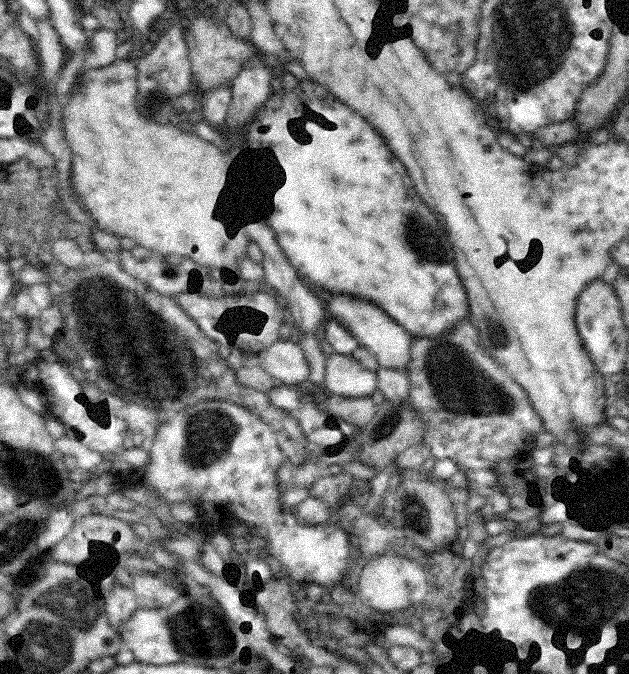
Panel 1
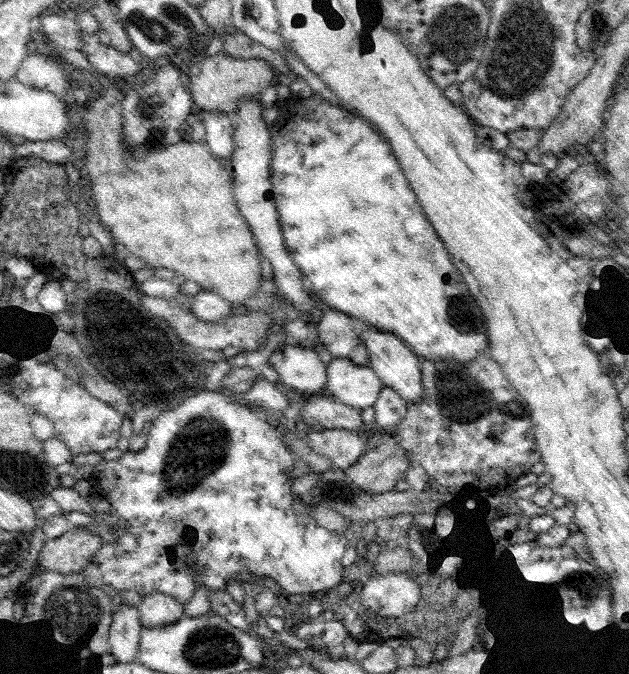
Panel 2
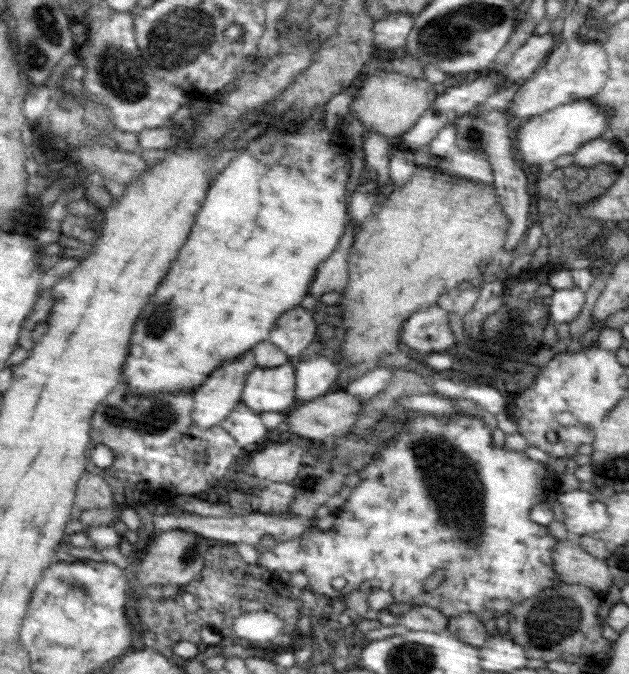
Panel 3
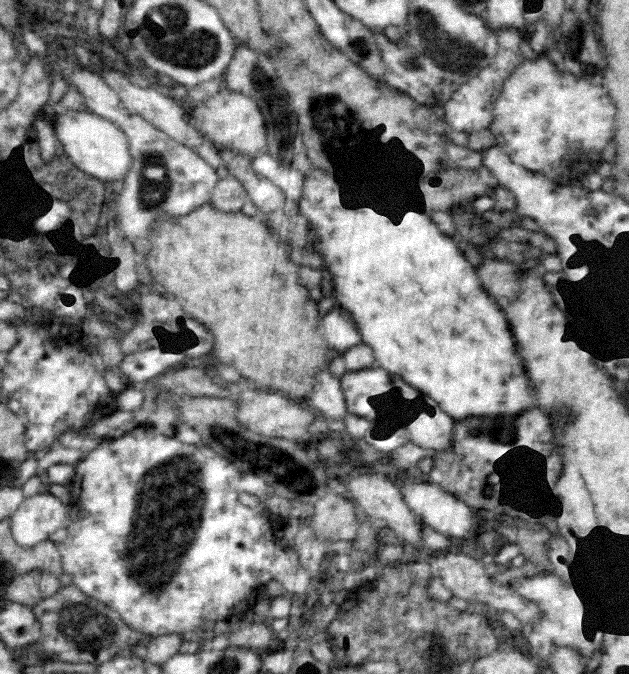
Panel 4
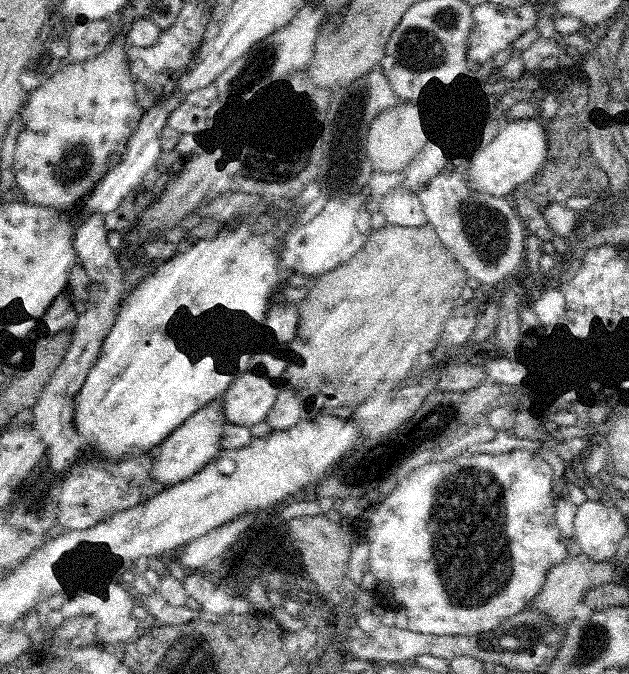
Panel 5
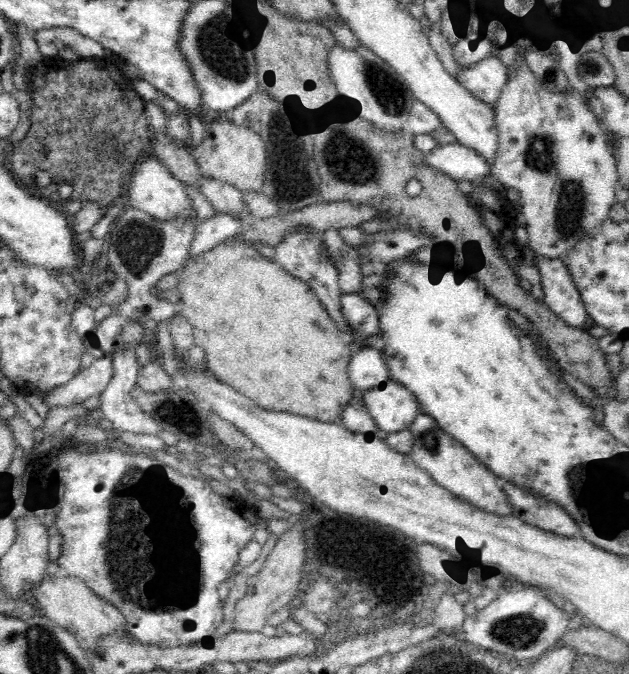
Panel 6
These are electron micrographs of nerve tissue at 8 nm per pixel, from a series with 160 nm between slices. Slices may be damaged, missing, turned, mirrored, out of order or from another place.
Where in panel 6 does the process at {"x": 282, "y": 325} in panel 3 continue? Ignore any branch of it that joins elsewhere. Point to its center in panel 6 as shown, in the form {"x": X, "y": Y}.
{"x": 360, "y": 314}

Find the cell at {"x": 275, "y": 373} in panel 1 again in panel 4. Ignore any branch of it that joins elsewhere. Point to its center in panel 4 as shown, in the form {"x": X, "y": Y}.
{"x": 328, "y": 396}

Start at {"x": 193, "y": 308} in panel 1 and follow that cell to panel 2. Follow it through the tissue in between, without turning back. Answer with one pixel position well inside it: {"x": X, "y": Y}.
{"x": 246, "y": 332}

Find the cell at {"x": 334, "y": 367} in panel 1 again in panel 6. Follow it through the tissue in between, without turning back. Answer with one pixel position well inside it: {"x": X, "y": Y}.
{"x": 394, "y": 409}

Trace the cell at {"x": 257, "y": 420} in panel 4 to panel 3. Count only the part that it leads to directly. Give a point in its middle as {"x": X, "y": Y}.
{"x": 332, "y": 414}

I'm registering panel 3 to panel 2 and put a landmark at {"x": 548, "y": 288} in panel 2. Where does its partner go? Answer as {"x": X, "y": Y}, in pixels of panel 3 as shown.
{"x": 80, "y": 288}

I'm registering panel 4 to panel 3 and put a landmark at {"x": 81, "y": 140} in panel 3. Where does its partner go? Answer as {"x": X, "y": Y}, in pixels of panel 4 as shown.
{"x": 547, "y": 140}

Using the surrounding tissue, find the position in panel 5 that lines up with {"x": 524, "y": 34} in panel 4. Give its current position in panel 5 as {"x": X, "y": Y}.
{"x": 104, "y": 34}

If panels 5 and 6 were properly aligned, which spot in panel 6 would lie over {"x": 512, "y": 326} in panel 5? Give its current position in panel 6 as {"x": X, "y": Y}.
{"x": 116, "y": 326}

